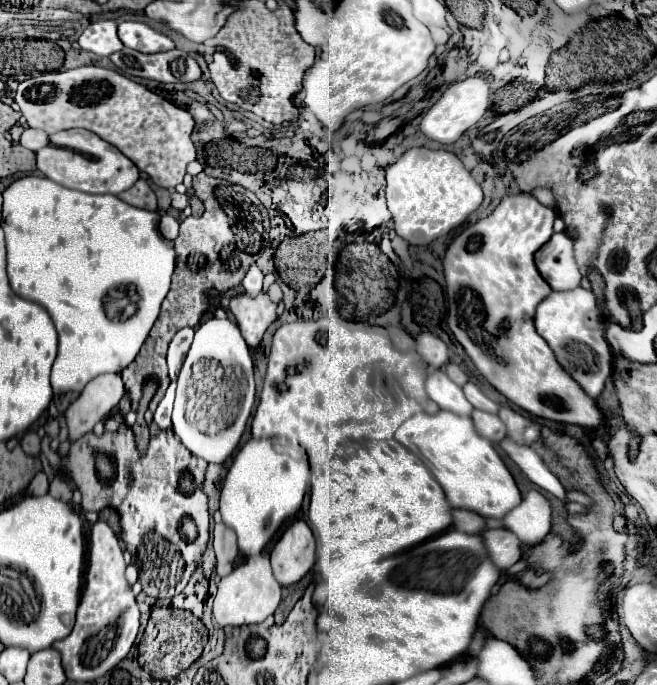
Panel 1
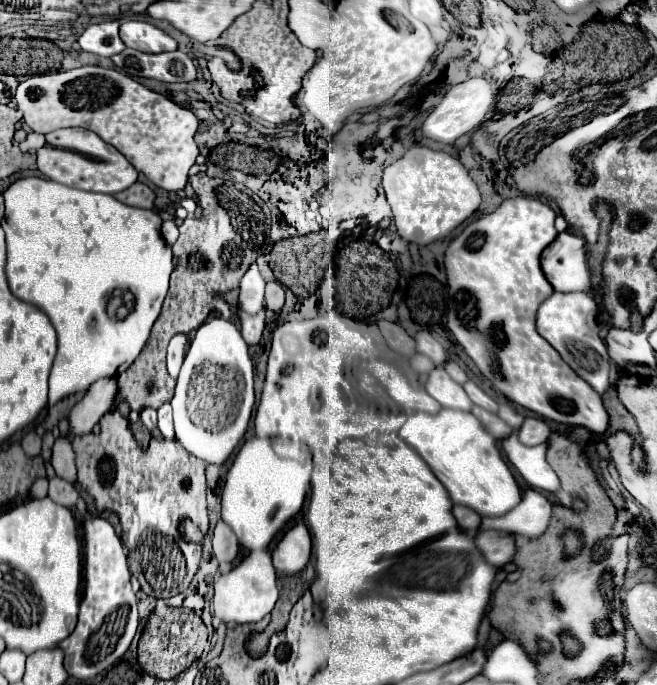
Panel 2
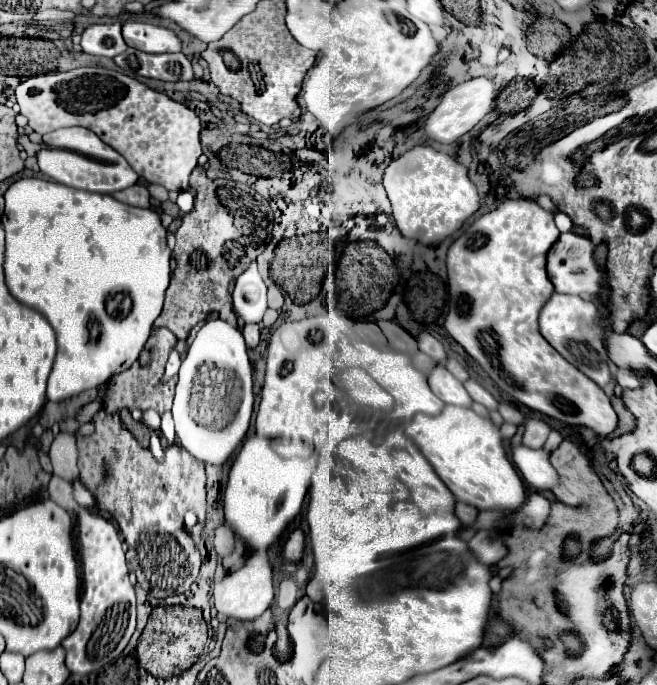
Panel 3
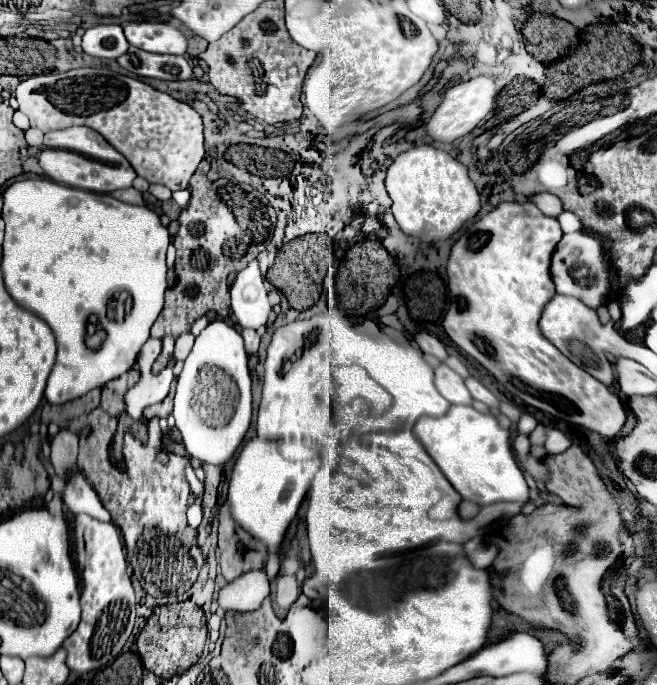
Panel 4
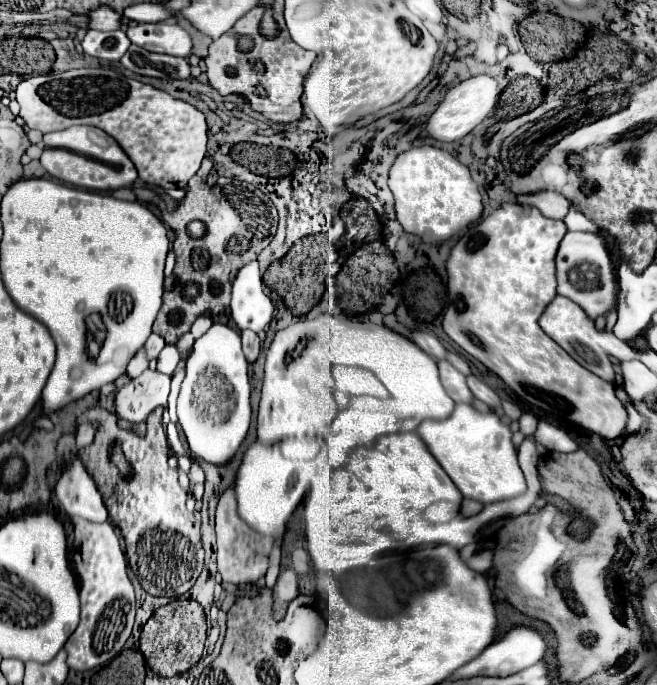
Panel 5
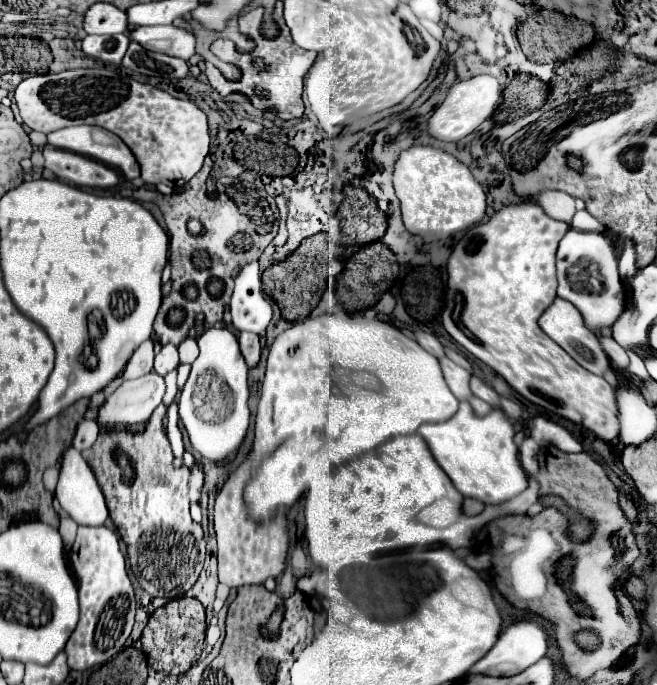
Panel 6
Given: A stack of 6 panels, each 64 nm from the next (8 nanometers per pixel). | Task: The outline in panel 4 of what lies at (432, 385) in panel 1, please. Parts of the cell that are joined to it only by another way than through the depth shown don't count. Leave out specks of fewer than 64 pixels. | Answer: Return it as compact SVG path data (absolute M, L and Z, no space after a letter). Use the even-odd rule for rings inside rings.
M446 364L436 366L436 388L450 404L472 404L472 396L464 386L464 378Z

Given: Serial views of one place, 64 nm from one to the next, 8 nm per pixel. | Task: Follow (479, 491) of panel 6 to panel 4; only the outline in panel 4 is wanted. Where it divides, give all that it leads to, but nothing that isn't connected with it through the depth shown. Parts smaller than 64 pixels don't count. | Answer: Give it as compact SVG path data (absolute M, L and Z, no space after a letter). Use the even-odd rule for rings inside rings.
M458 404L440 418L420 418L412 432L464 500L480 506L494 502L528 502L528 484L512 452L510 430L504 430L492 414L482 414L472 406Z

